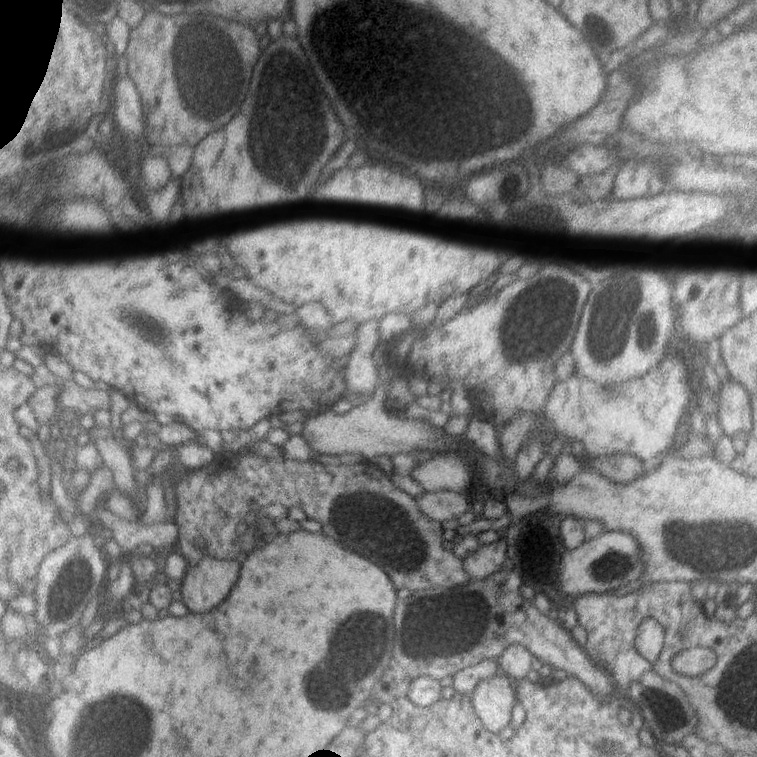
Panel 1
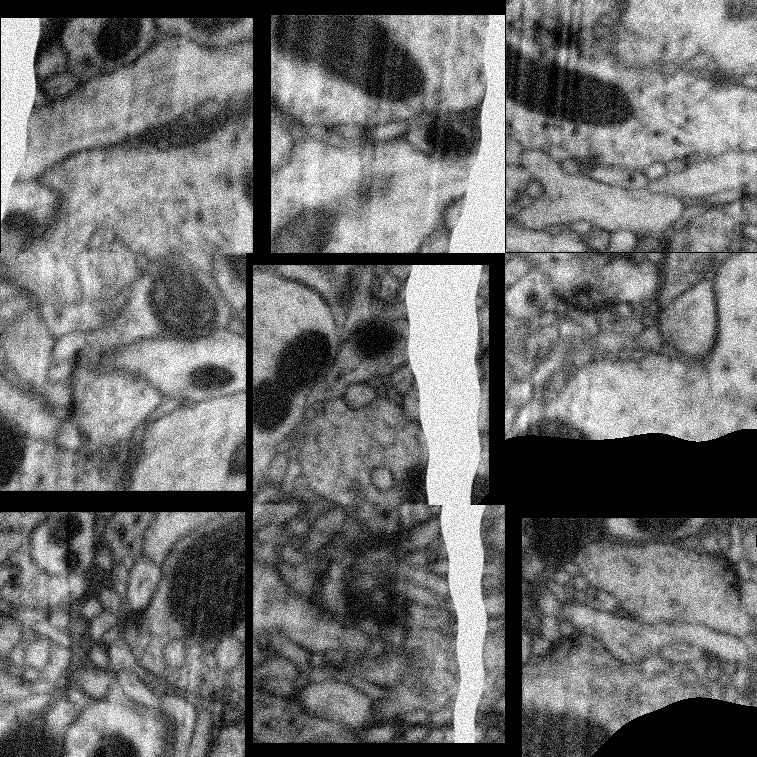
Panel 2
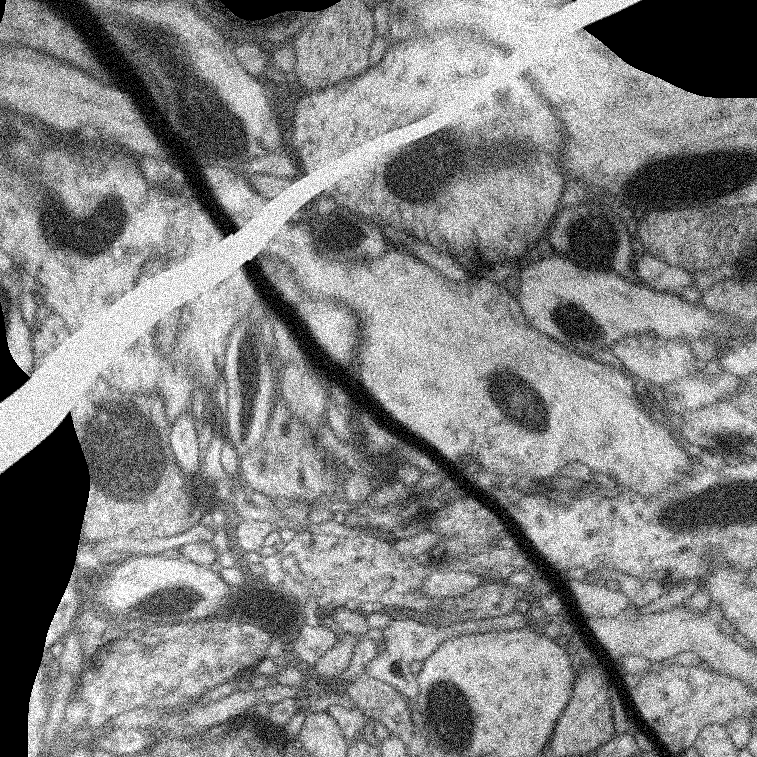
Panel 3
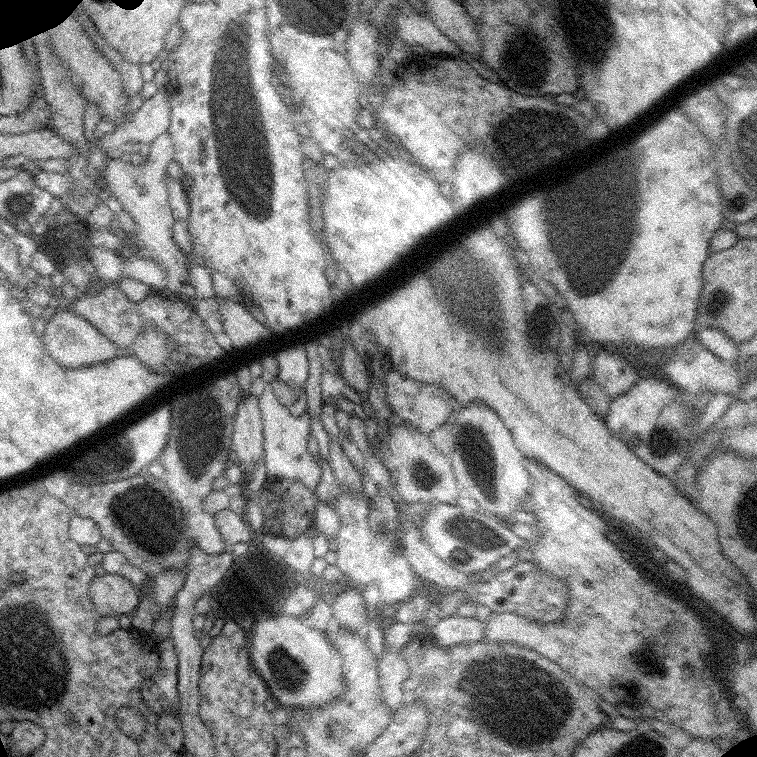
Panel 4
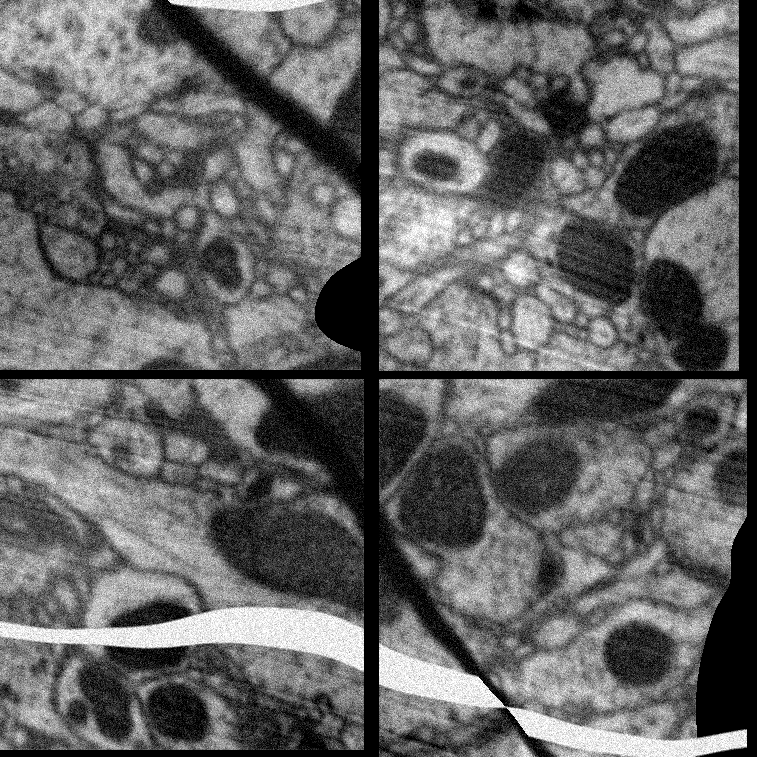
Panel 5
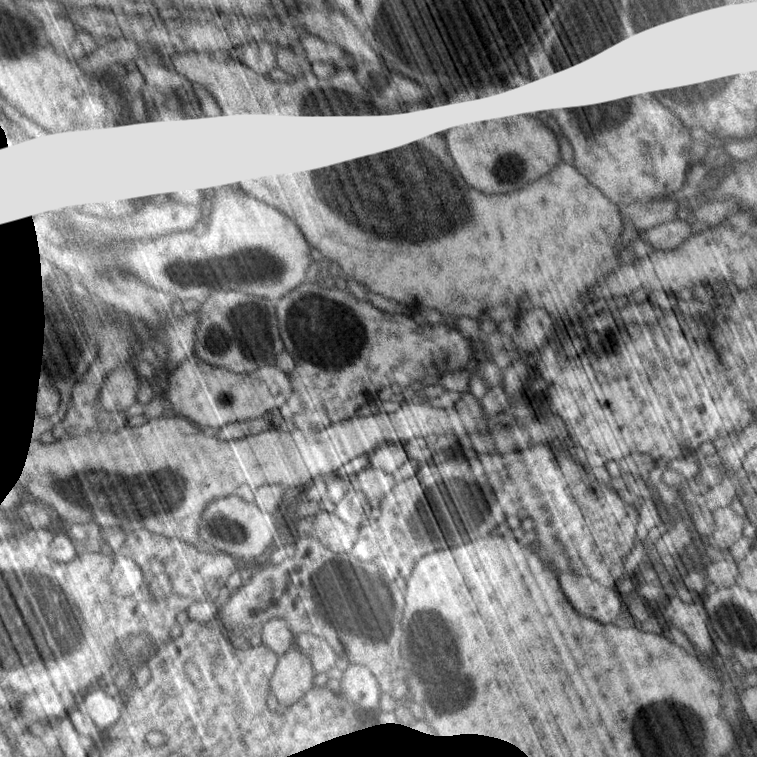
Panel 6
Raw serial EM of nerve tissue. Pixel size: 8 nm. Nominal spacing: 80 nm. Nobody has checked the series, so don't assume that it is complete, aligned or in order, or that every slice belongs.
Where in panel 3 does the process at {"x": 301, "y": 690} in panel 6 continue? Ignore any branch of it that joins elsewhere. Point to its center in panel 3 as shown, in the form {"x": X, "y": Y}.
{"x": 322, "y": 738}

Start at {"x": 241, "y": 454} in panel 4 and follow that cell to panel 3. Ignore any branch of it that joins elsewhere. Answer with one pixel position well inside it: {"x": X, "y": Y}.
{"x": 442, "y": 585}

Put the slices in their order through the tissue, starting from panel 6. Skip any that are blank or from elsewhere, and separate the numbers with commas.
6, 1, 5, 4, 2, 3

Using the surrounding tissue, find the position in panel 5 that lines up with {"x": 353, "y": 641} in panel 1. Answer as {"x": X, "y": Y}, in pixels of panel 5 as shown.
{"x": 675, "y": 301}

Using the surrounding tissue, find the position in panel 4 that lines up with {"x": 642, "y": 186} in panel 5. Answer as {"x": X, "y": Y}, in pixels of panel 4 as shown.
{"x": 198, "y": 451}

